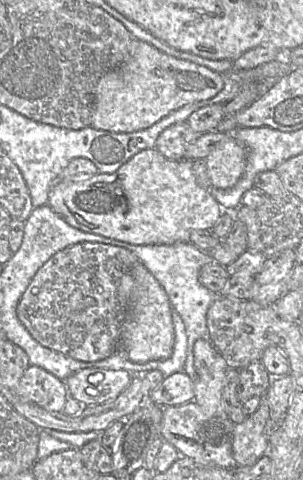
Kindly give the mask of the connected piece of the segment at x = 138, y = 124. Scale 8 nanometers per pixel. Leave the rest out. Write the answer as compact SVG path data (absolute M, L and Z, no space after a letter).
M136 40L136 49L131 58L98 81L91 127L115 133L143 130L183 106L214 97L223 87L223 75Z

